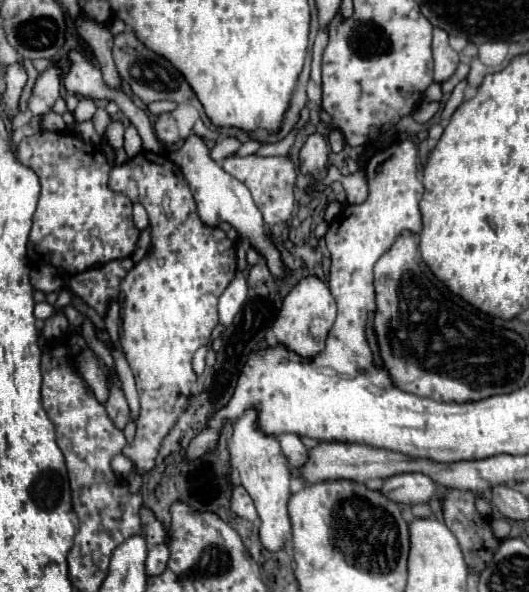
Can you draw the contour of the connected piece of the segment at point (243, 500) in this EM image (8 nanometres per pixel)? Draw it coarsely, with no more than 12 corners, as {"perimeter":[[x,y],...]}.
{"perimeter":[[240,484],[232,490],[230,510],[244,520],[258,520],[254,502]]}

